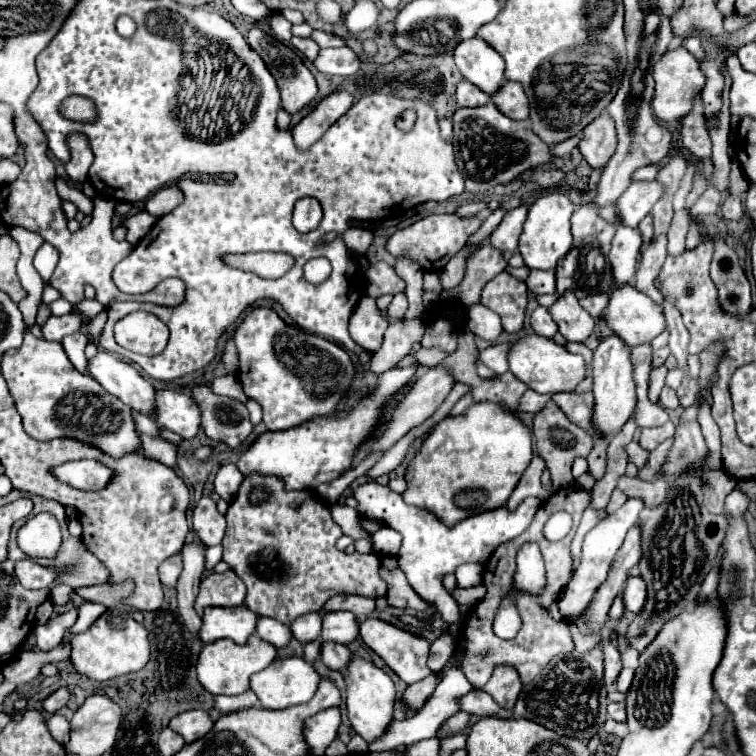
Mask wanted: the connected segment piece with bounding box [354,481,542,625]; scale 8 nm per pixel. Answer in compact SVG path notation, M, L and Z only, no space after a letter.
M376 481L358 485L358 489L354 489L354 497L358 501L358 513L362 517L366 515L368 519L378 519L402 535L402 547L398 551L400 569L404 571L414 591L418 591L424 601L436 605L446 625L456 625L460 621L460 609L454 597L444 589L442 575L454 573L462 563L482 563L484 559L488 559L500 543L510 541L528 529L542 503L538 497L526 497L514 513L502 507L490 513L480 513L478 517L468 517L466 521L454 525L454 529L446 529L446 525L442 525L442 521L438 521L434 513L404 503L402 495Z

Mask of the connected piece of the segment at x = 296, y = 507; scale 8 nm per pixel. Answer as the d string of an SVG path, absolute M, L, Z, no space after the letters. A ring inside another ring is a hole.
M250 475L240 485L238 495L226 513L226 535L222 539L224 555L222 559L232 567L234 573L246 583L246 605L262 617L278 619L290 625L290 621L322 609L322 605L334 595L364 595L364 597L384 597L386 581L380 577L380 557L377 554L346 553L336 549L336 541L342 537L342 529L330 517L330 505L310 491L286 491L276 477L270 481L260 481L262 475ZM262 487L268 491L264 503L250 503L252 489Z

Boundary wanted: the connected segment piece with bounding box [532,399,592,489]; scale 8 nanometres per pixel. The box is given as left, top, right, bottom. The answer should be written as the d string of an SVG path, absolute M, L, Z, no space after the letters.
M552 399L546 403L546 407L542 411L536 413L534 423L532 423L532 435L534 435L534 441L536 441L538 455L546 461L546 467L552 475L554 489L562 489L562 487L570 485L572 483L572 473L570 473L572 461L578 455L586 457L590 453L590 449L592 449L590 435L586 431L582 431L578 425L570 423L568 417L558 409L558 405Z

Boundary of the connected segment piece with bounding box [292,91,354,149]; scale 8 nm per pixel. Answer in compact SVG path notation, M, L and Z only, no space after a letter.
M346 91L330 93L320 103L316 103L310 115L306 115L298 125L292 127L292 137L298 149L308 149L310 145L314 145L326 133L326 129L352 107L352 103L354 97Z

